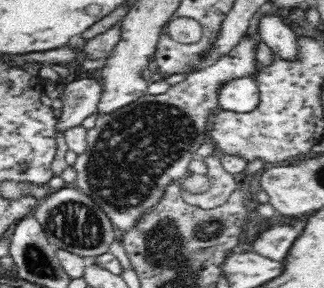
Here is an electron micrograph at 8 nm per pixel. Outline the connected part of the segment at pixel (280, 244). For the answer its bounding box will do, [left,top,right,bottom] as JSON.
[252,220,305,261]

